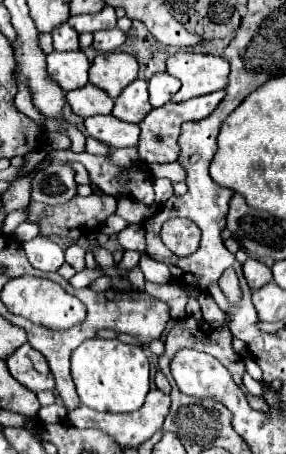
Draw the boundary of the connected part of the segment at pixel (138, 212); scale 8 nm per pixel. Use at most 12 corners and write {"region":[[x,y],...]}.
{"region":[[121,198],[121,218],[143,224],[157,212],[157,204],[147,206],[133,198]]}

